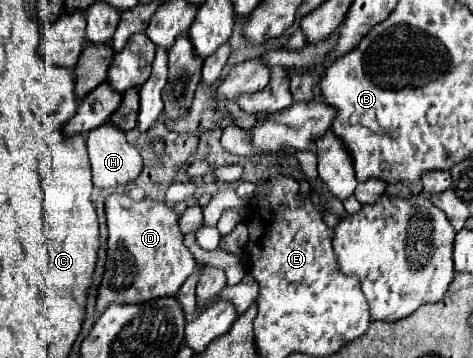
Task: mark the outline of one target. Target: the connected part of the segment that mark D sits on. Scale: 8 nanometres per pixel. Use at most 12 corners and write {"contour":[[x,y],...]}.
{"contour":[[106,197],[108,303],[173,296],[196,269],[178,215]]}

